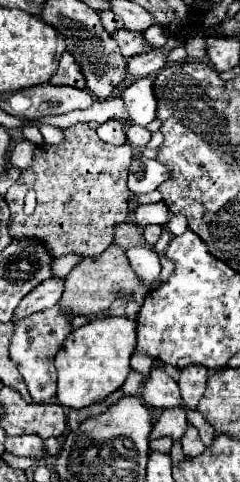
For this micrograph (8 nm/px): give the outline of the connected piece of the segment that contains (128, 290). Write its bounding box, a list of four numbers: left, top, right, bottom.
[60,245,148,315]

